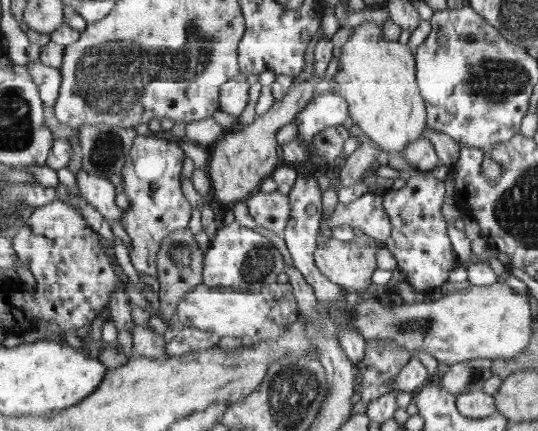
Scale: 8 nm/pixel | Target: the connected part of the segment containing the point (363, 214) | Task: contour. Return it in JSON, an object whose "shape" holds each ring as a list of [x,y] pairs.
{"shape":[[[375,193],[364,194],[347,204],[338,202],[334,211],[321,221],[320,238],[323,239],[331,238],[333,229],[337,226],[352,226],[353,228],[358,228],[371,238],[376,238],[377,241],[386,242],[387,239],[392,236],[392,219],[384,207],[384,197],[376,195]]]}

